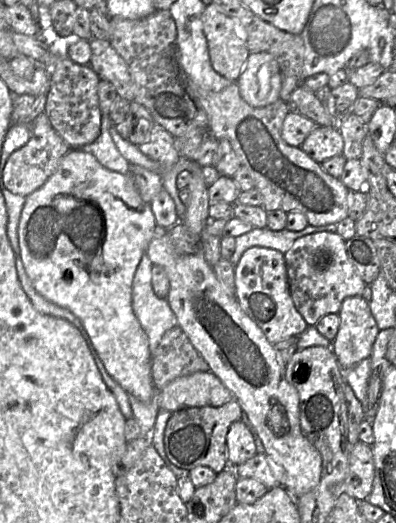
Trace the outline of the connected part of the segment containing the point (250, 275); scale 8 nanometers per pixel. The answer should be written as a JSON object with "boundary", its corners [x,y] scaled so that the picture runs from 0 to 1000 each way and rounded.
{"boundary":[[[646,470],[614,484],[593,509],[593,568],[619,600],[689,660],[753,644],[780,623],[740,579],[717,486],[694,476]]]}

